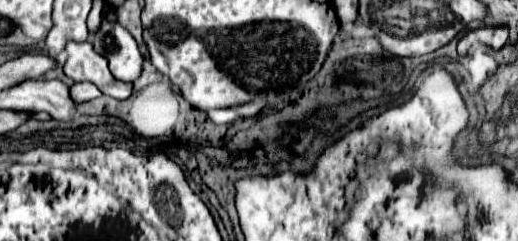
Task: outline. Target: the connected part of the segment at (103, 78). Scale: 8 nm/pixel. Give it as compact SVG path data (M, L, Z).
M68 41L64 47L64 73L74 81L90 81L94 83L104 95L114 99L128 99L134 91L130 83L122 83L112 77L108 69L108 61L94 51L94 47L86 43Z

